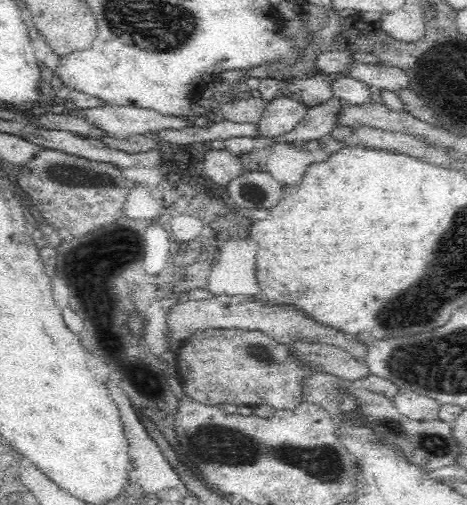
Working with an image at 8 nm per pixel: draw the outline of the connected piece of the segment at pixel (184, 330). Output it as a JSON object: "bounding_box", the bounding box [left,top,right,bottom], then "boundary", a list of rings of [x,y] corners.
{"bounding_box":[169,295,368,360],"boundary":[[[252,295],[219,296],[209,299],[192,300],[179,303],[171,309],[169,328],[173,330],[173,339],[169,343],[169,350],[176,352],[187,337],[195,331],[215,331],[217,328],[239,328],[244,330],[260,331],[277,340],[280,344],[288,344],[293,340],[317,341],[339,346],[357,360],[365,360],[368,344],[357,340],[356,336],[349,335],[333,326],[327,326],[315,319],[311,314],[297,309],[293,304],[269,304],[259,302]]]}

